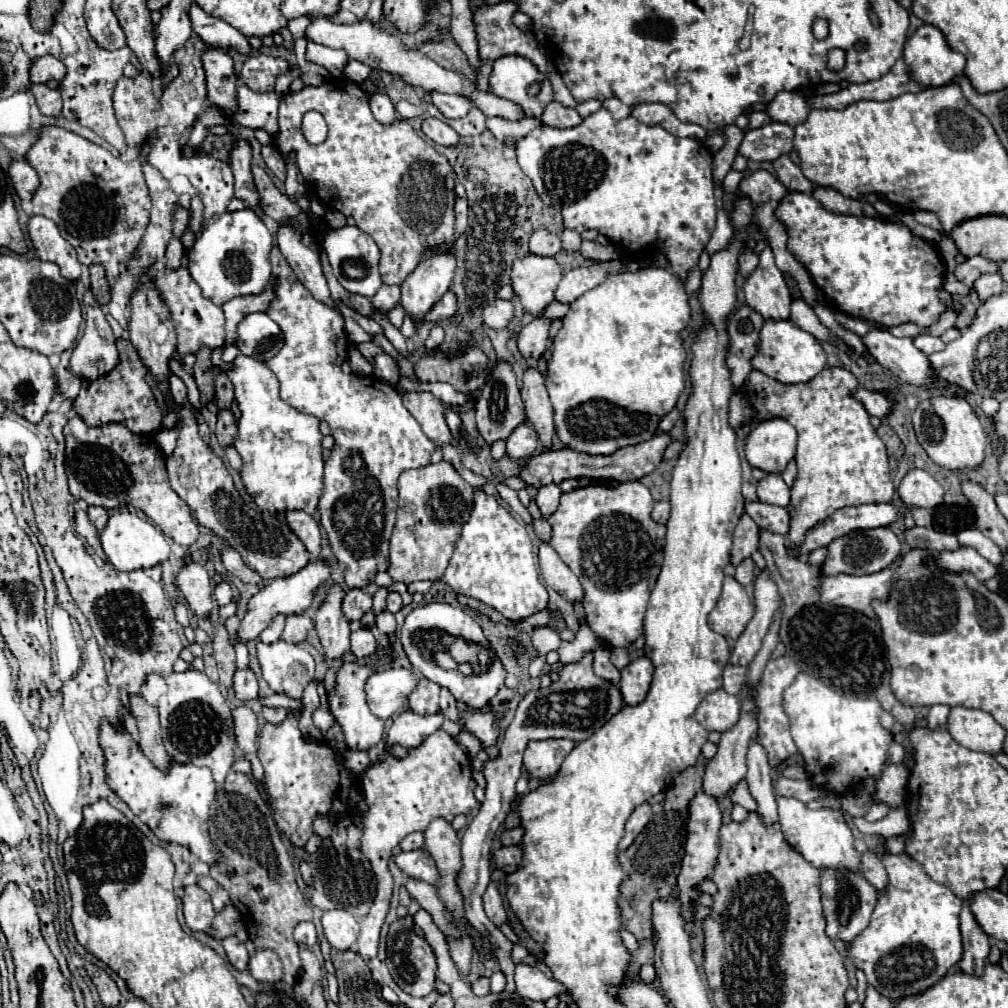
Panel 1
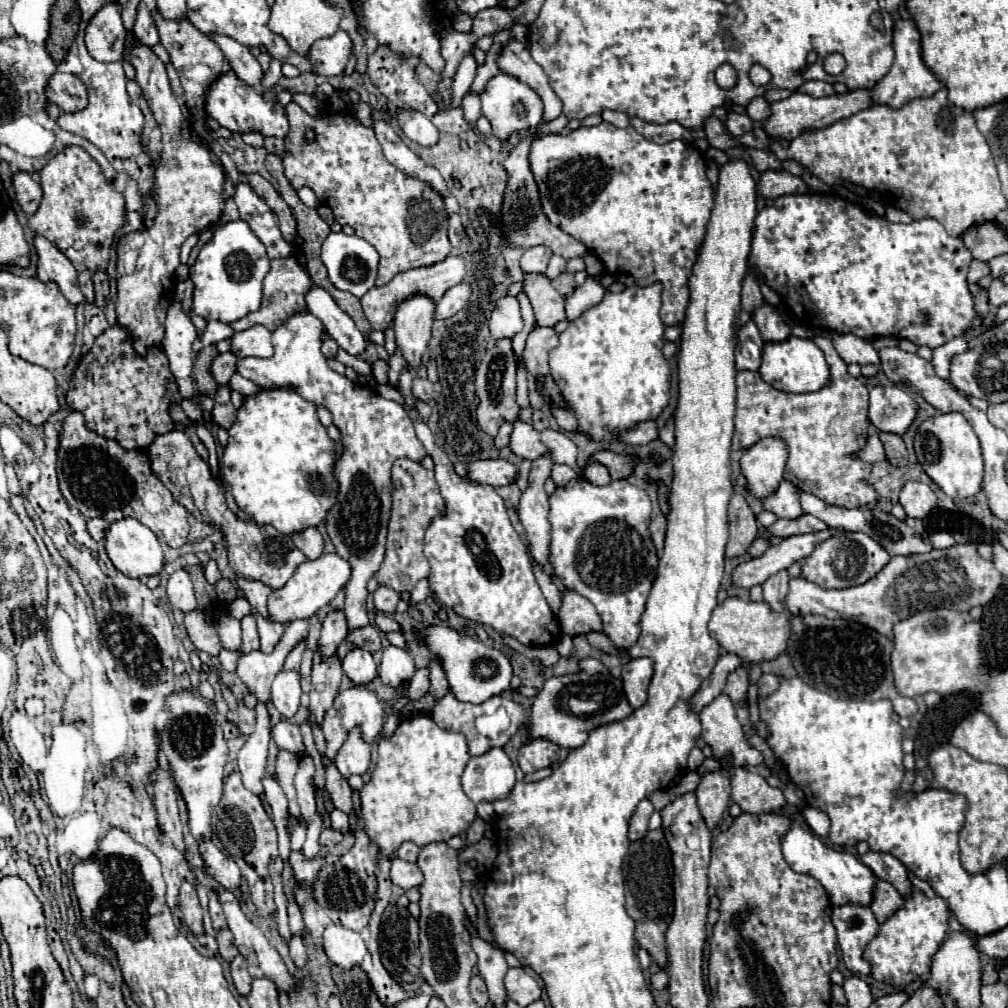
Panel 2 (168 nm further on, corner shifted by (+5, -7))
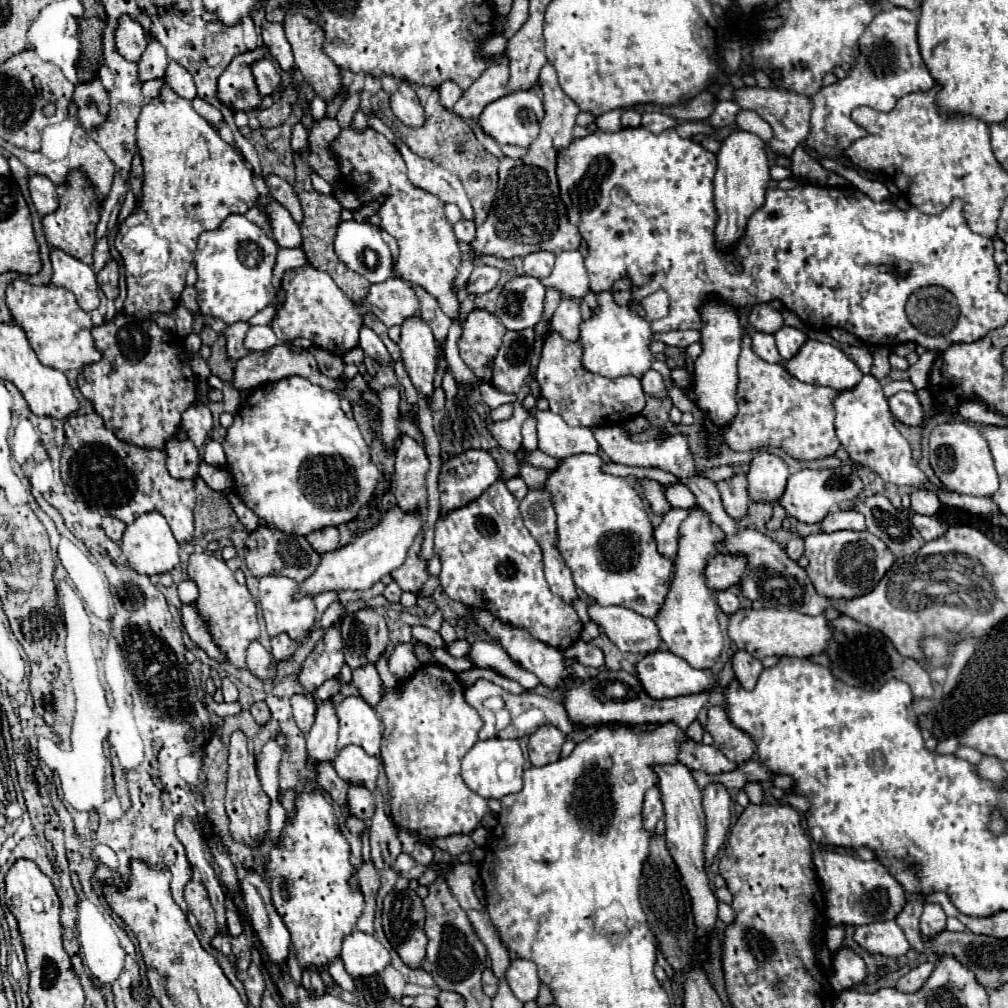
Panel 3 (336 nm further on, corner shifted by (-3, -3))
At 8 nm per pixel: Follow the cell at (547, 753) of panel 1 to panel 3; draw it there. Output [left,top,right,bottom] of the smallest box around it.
[528,726,566,766]

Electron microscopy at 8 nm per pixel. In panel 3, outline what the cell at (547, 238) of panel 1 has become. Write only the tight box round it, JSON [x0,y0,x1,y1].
[524,252,554,278]

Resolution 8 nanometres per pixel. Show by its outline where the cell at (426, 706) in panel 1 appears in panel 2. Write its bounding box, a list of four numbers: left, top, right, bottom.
[408,668,430,700]

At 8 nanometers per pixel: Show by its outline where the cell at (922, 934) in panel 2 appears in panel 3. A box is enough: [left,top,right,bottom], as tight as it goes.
[920,904,946,936]

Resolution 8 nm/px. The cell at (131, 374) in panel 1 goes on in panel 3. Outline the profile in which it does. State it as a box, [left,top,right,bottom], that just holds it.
[78,314,196,448]

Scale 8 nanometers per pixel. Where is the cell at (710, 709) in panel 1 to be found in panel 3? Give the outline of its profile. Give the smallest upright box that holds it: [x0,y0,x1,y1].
[706,706,756,764]

